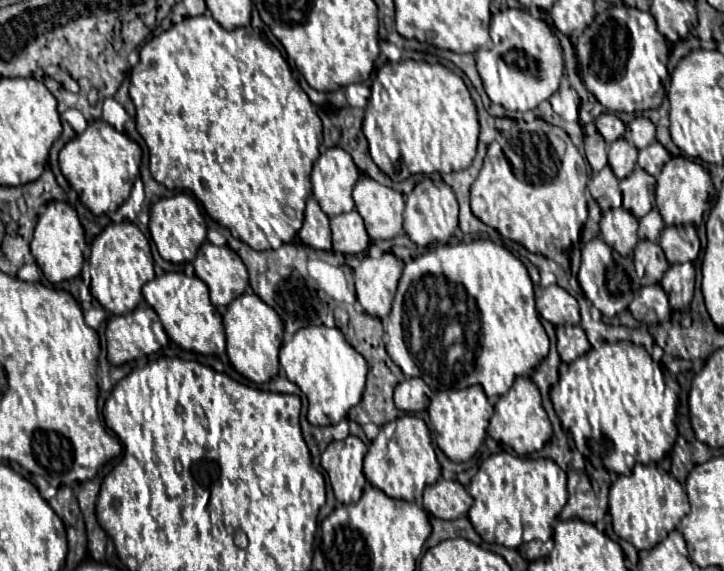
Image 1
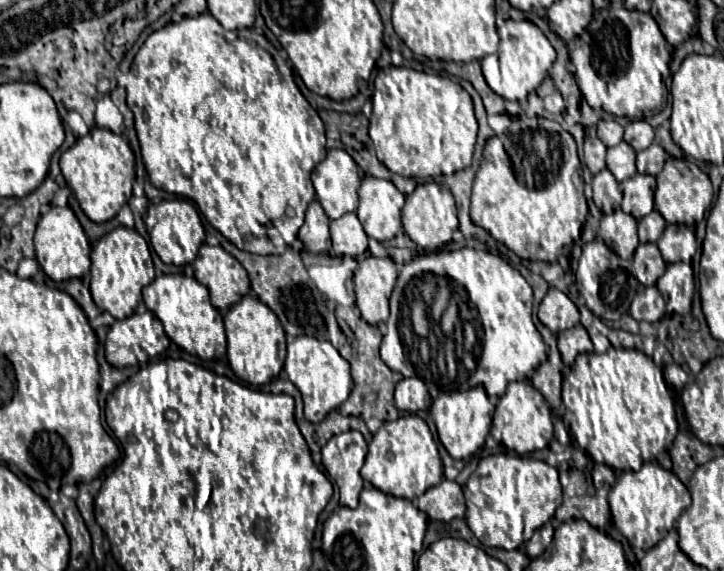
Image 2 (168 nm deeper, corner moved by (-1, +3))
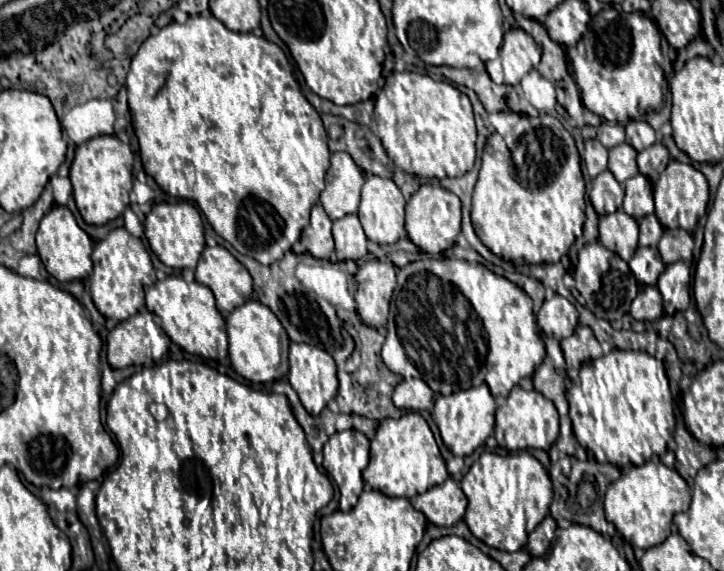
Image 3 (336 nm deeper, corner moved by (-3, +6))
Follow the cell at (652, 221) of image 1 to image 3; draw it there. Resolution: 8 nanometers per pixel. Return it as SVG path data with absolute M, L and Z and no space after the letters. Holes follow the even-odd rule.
M646 215L640 219L640 245L642 247L656 247L656 243L662 237L662 225L656 219L656 215Z

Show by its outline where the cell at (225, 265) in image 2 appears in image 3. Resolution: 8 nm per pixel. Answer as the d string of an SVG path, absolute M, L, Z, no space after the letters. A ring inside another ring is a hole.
M204 247L196 267L196 281L206 285L214 297L220 313L230 313L252 295L252 277L224 247Z

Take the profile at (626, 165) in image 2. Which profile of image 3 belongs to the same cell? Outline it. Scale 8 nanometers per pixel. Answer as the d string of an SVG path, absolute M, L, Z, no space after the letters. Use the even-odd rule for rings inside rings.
M622 143L618 147L612 147L610 149L608 169L616 177L618 183L624 183L632 175L636 175L638 173L638 167L636 167L636 151L634 151L634 147L628 145L628 143Z

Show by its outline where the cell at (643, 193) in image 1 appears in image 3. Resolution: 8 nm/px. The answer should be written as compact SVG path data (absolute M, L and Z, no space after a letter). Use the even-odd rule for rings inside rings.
M636 175L624 183L626 197L624 197L624 211L632 219L642 219L644 215L654 213L654 197L652 197L652 185L644 175Z

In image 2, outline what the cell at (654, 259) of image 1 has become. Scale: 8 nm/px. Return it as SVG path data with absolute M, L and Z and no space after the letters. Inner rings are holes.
M640 244L632 258L632 274L644 284L654 286L656 280L664 274L666 262L656 244Z

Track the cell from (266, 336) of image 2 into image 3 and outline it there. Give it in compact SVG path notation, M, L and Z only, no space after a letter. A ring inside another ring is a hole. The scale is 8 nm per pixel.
M246 301L226 317L228 354L238 375L252 383L270 383L286 377L289 370L288 350L290 339L276 319L276 315L260 301Z

